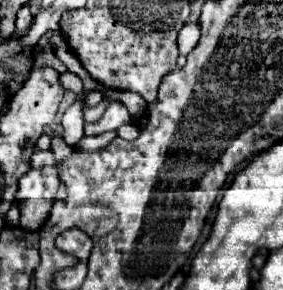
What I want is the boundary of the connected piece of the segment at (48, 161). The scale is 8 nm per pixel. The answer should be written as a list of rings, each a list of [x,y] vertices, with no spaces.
[[[36,150],[34,156],[30,158],[30,164],[32,164],[32,168],[44,168],[44,166],[56,164],[56,160],[54,160],[52,150]]]

